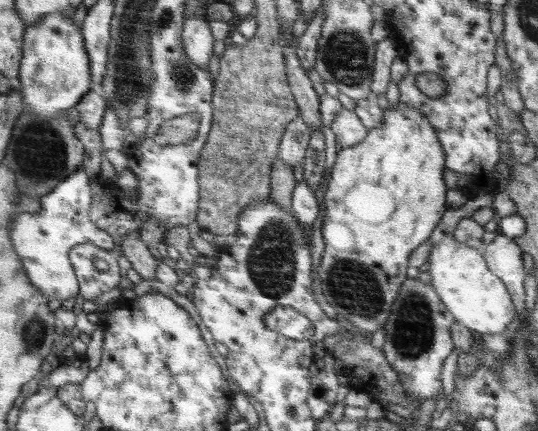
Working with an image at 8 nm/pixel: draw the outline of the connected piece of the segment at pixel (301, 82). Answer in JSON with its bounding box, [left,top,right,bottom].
[285,46,321,131]

